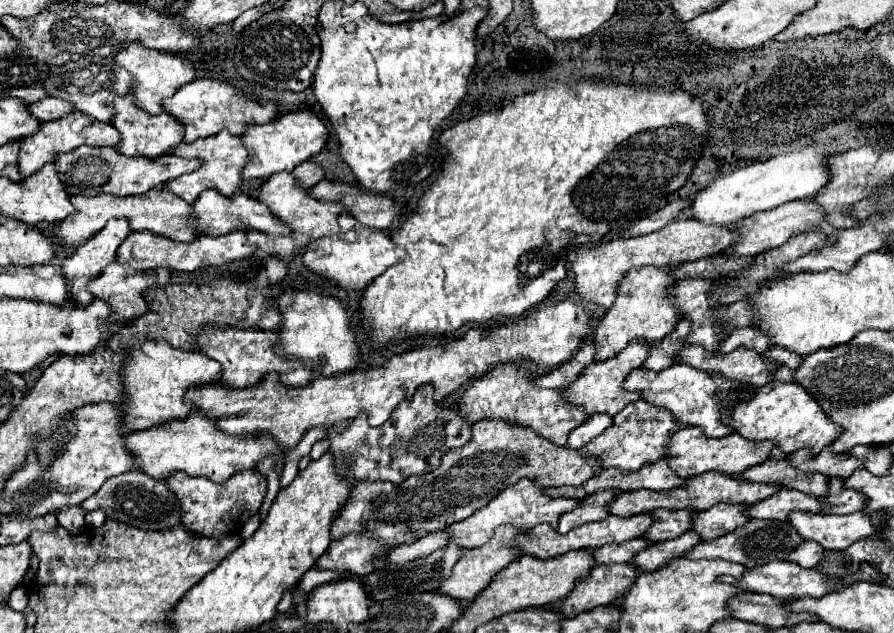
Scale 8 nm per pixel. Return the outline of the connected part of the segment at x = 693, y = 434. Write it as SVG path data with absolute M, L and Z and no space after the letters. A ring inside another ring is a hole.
M687 426L687 428L681 428L673 436L673 440L671 440L669 448L667 448L667 456L669 456L671 468L681 478L691 478L695 474L703 474L703 472L711 472L711 470L737 476L737 474L745 472L747 468L753 468L753 466L769 460L773 448L775 448L775 444L771 444L771 442L753 442L753 440L747 440L747 438L743 438L739 434L729 434L725 438L703 436L701 428ZM675 444L679 444L679 446L675 446Z

